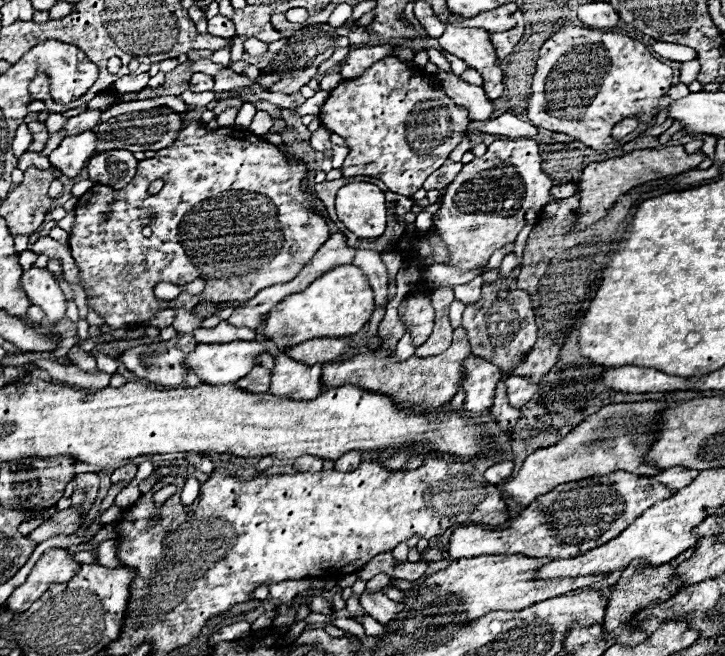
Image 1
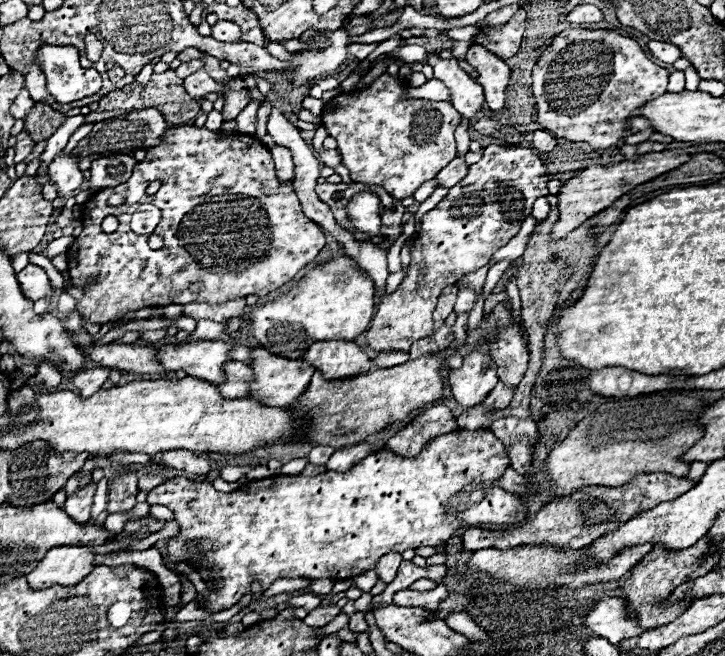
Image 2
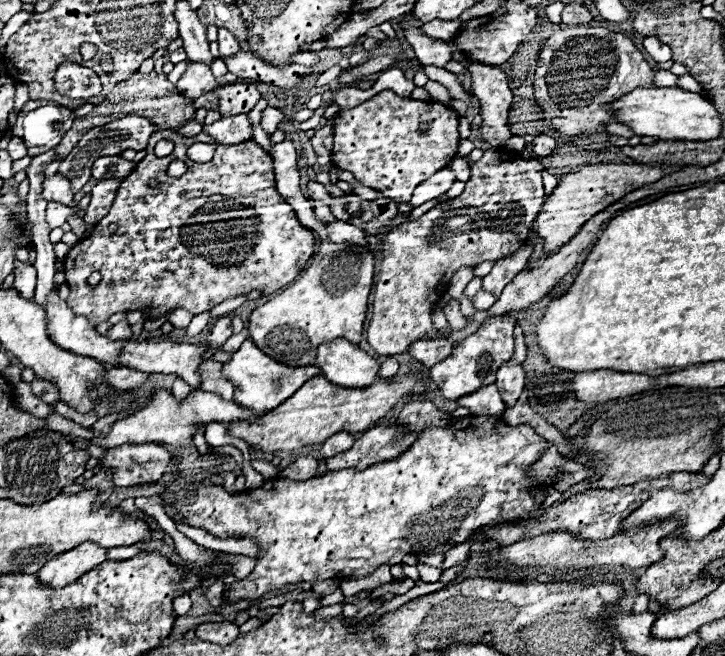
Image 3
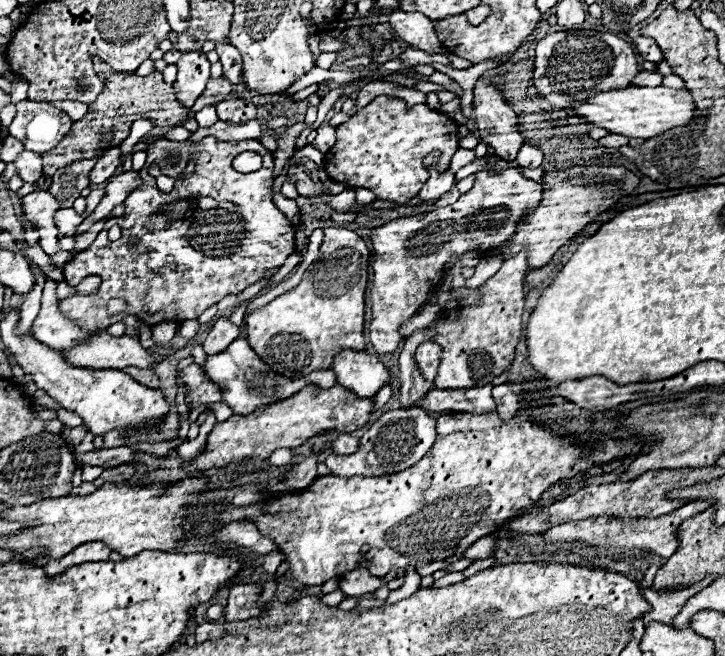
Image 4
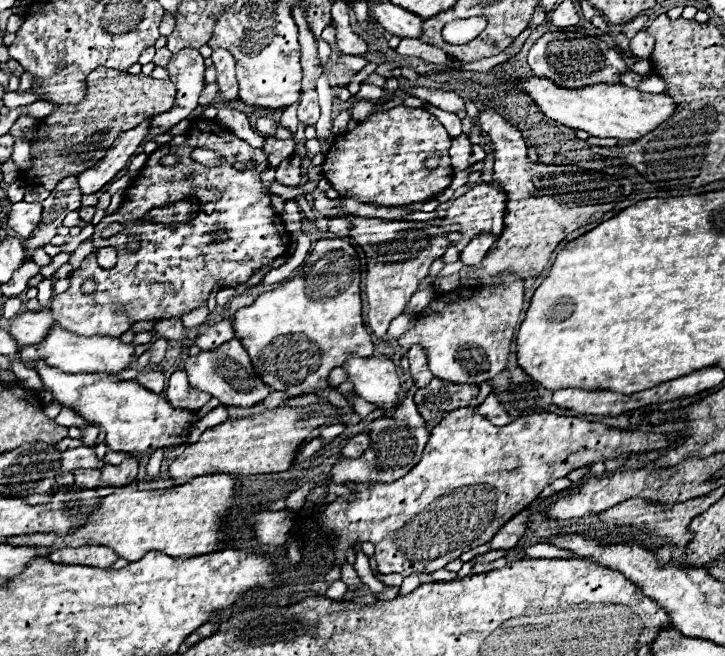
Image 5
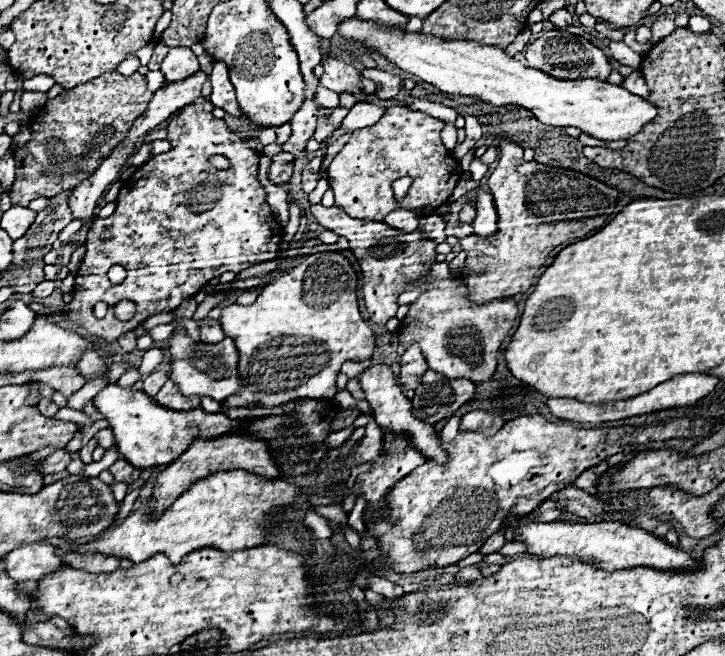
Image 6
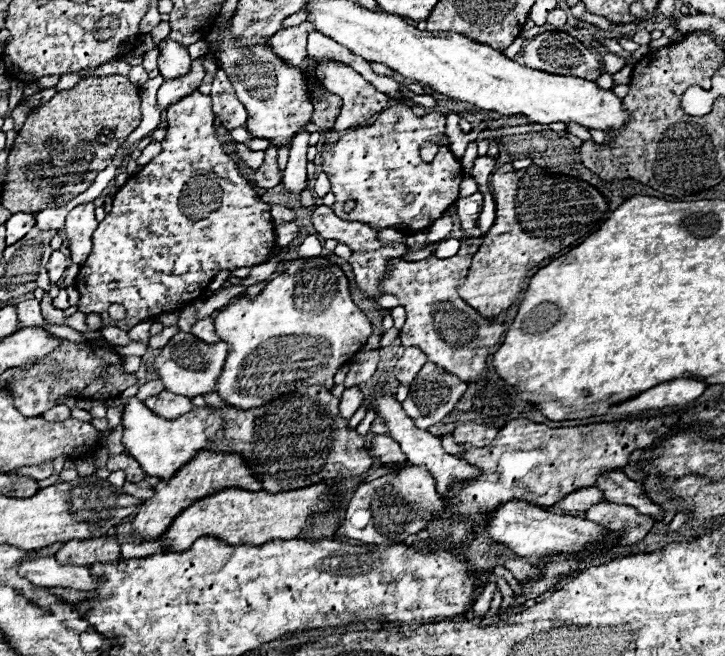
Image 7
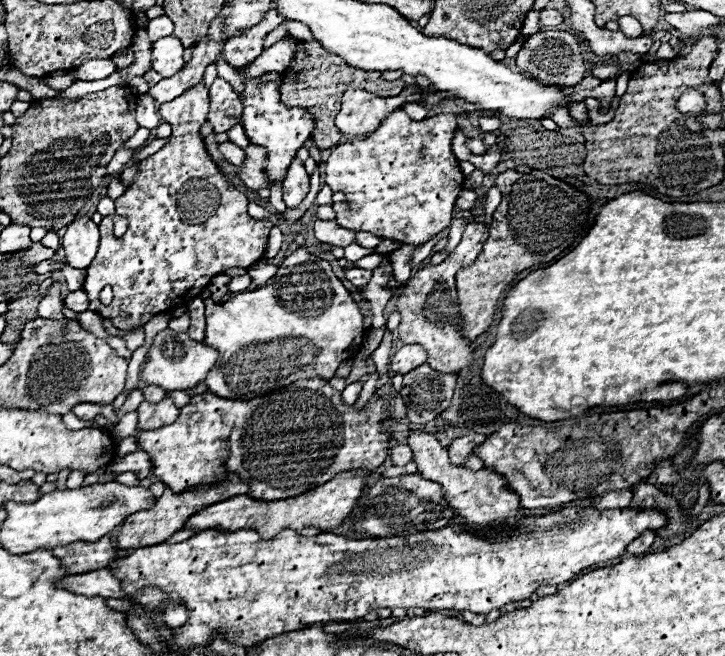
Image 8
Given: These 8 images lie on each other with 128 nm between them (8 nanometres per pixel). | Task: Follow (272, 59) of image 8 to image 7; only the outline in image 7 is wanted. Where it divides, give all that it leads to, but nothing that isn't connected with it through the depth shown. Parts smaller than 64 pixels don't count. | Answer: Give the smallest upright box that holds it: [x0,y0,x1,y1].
[270,22,316,66]

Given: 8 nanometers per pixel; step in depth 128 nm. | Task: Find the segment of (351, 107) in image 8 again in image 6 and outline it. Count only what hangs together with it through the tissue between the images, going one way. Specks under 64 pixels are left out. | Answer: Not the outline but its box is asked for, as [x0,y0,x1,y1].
[320,58,368,102]

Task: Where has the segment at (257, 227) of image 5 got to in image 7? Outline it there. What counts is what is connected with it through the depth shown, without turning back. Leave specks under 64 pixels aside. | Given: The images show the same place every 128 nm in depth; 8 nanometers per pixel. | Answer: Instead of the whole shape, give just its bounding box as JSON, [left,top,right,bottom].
[76,90,276,332]

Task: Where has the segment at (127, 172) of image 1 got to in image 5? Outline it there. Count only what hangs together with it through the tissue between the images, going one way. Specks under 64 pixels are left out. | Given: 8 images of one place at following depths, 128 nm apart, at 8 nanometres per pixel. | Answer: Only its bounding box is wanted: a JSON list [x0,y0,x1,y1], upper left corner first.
[78,118,152,196]

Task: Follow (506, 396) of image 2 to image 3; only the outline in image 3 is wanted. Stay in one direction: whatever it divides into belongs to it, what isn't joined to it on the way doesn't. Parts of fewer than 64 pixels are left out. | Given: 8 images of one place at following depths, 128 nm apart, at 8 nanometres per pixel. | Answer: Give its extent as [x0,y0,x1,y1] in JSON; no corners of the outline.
[456,384,504,416]

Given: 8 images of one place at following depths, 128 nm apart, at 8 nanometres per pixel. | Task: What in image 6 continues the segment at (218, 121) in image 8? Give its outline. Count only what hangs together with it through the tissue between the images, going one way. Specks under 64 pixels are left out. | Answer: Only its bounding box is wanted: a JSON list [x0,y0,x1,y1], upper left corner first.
[210,62,244,116]

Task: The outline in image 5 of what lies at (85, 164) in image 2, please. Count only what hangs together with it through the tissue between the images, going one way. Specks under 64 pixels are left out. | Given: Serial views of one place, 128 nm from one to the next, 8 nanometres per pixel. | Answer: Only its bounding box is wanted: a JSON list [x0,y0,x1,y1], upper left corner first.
[22,178,80,262]

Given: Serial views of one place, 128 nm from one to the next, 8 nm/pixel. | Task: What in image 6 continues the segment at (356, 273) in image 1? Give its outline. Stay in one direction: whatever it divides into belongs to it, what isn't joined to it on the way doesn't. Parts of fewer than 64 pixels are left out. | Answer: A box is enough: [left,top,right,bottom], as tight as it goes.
[220,252,374,410]

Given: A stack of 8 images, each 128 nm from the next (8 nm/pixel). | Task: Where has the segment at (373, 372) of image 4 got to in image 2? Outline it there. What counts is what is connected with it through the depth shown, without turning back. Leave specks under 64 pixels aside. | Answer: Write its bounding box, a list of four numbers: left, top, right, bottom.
[304,340,372,378]

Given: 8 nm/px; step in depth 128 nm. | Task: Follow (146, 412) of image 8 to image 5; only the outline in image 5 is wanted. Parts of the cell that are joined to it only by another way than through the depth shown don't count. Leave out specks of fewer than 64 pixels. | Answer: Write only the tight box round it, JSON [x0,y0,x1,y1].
[166,370,212,410]

